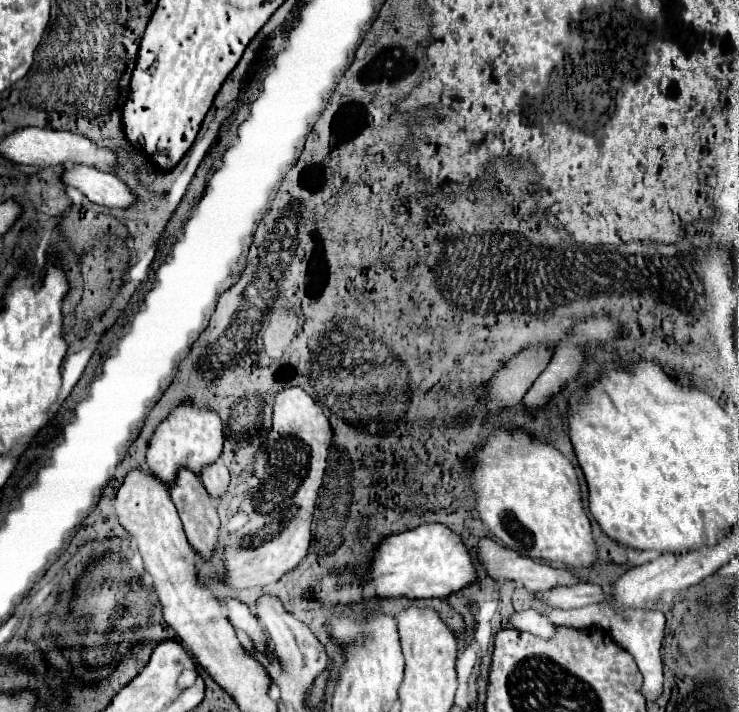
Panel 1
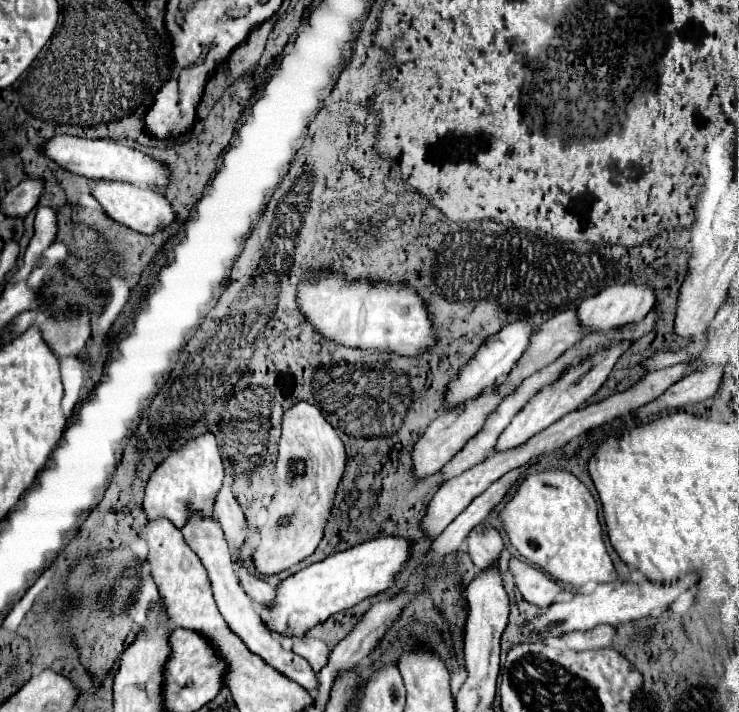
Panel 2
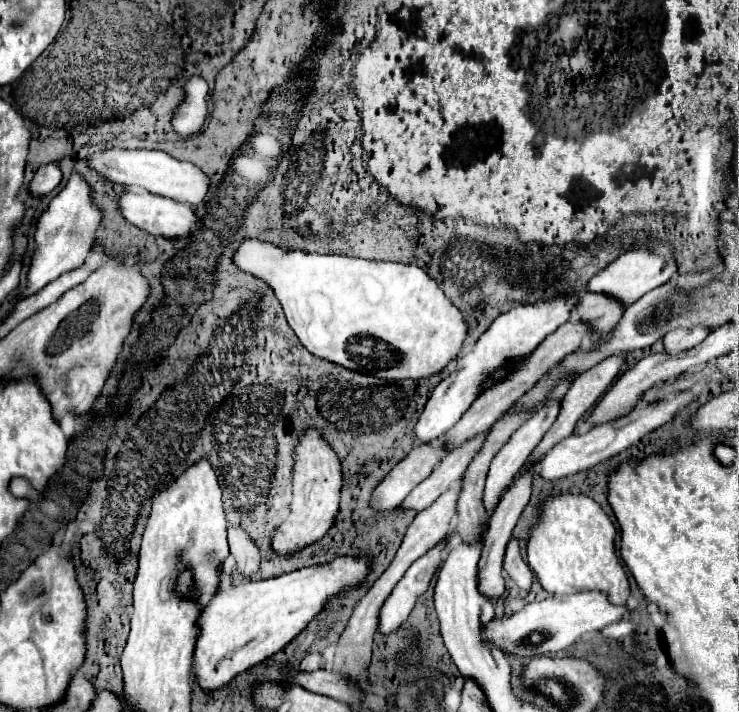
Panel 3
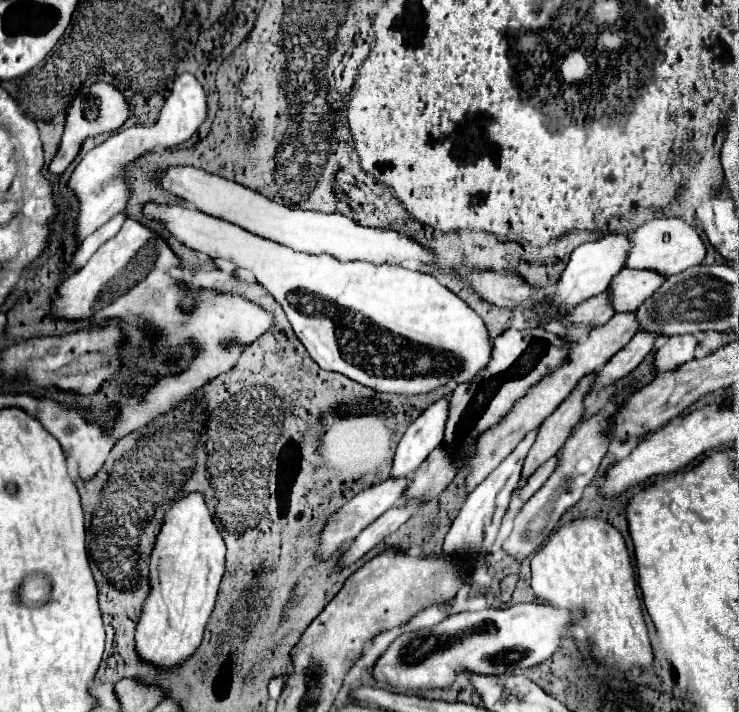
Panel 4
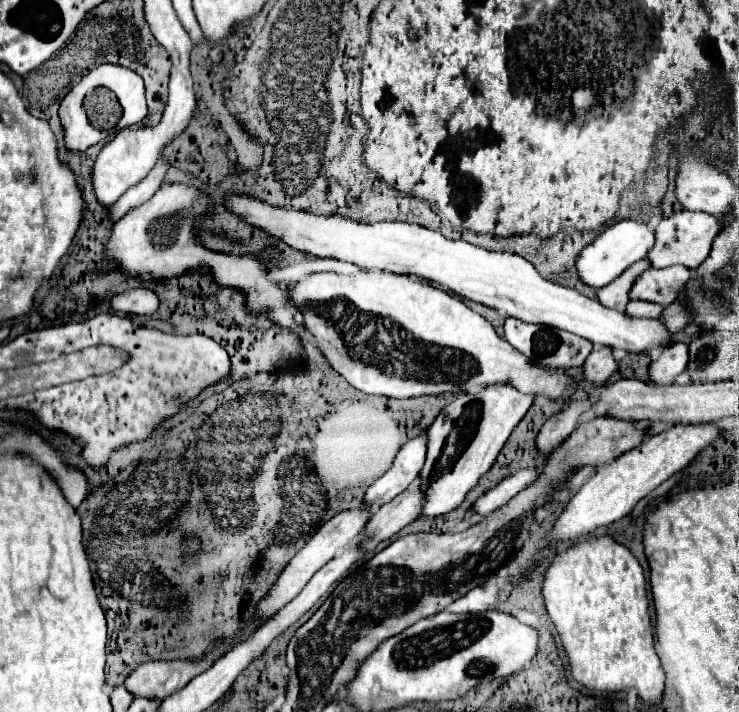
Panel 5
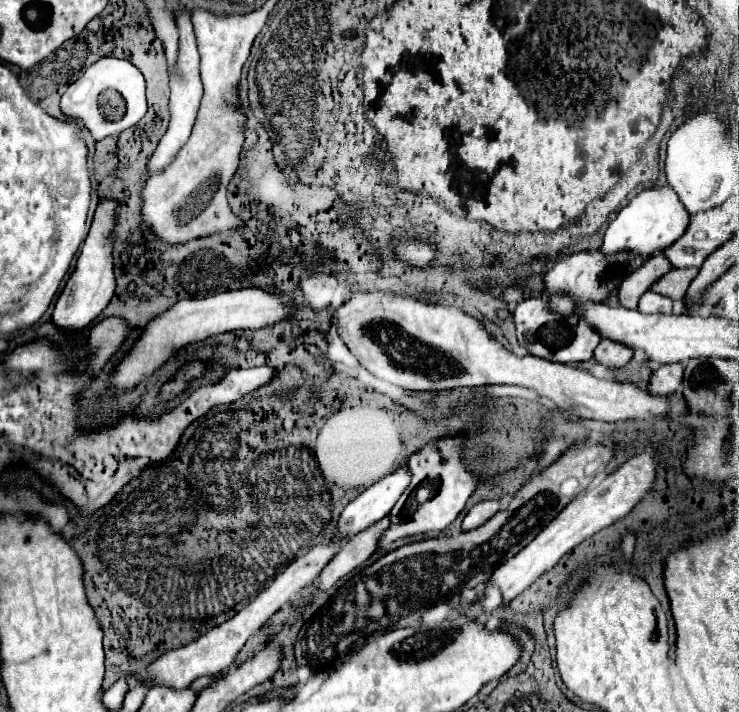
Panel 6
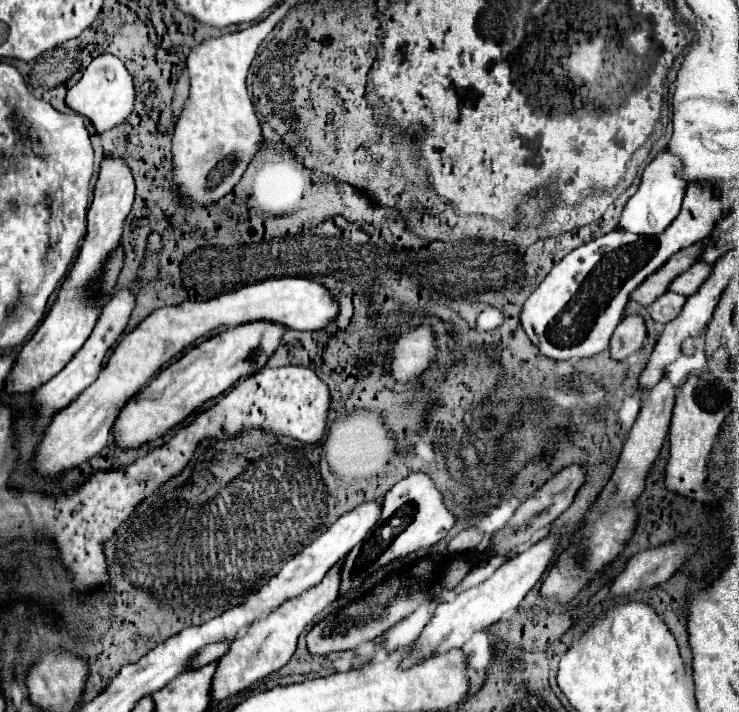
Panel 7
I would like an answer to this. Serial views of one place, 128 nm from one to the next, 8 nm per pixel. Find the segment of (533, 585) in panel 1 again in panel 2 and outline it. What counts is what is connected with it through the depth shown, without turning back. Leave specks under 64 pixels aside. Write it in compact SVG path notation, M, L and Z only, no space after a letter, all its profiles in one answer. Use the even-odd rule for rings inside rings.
M478 524L472 528L472 532L466 536L466 544L468 544L468 554L472 558L472 562L484 570L488 566L492 566L494 562L498 562L504 552L504 544L500 538L500 532L490 526L490 524Z

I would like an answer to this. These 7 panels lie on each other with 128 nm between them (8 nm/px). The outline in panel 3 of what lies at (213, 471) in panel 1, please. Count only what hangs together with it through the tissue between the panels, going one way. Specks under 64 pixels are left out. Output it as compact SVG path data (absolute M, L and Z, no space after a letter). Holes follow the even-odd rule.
M228 528L228 544L236 560L236 568L244 574L254 574L258 570L260 554L250 536L240 528Z

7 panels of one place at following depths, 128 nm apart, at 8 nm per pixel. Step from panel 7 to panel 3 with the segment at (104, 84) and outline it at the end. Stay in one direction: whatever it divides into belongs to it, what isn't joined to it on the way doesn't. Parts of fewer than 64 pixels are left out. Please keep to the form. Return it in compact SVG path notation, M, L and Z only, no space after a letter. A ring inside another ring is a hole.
M48 164L48 166L42 166L36 174L34 174L34 178L32 178L32 182L30 182L30 190L34 192L34 194L48 194L48 192L52 192L58 184L60 184L60 180L62 180L62 172L60 172L60 168L58 168L58 164Z

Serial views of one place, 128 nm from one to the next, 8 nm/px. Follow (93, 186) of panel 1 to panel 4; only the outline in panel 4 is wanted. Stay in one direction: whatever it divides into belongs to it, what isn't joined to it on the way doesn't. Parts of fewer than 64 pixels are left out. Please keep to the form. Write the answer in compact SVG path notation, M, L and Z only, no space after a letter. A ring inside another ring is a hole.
M148 204L144 214L148 218L162 220L166 228L188 248L254 272L258 282L282 304L296 336L316 364L324 370L344 374L366 388L386 394L428 394L440 386L470 382L482 368L488 366L492 358L492 340L484 320L430 274L406 268L374 266L360 260L338 262L332 256L302 254L188 206Z

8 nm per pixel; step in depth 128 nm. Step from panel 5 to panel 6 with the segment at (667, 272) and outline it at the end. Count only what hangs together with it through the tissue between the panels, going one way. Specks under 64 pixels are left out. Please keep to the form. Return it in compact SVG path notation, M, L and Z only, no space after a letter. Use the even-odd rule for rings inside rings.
M674 268L672 272L668 272L668 276L660 278L660 282L656 282L652 286L652 290L680 302L686 294L690 282L696 278L696 274L698 274L696 268Z

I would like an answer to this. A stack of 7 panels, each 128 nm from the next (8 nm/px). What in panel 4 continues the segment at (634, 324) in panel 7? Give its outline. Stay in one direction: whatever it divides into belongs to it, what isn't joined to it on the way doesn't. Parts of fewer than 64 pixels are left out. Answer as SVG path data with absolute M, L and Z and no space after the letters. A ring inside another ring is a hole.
M588 374L580 380L580 384L576 384L576 388L572 390L572 394L560 404L560 408L556 408L556 412L552 412L552 416L548 416L544 420L544 424L538 430L536 442L532 444L524 468L522 468L522 476L520 476L520 484L540 466L544 464L548 458L556 456L562 446L568 442L568 438L572 436L574 426L582 420L584 416L584 400L588 398L590 390L592 390L592 382L596 380L596 374Z

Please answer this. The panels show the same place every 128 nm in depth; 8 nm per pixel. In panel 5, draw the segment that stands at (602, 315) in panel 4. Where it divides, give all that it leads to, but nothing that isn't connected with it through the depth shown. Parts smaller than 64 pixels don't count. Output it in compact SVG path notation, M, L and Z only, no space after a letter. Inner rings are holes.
M640 260L636 264L632 264L628 270L622 272L622 276L618 276L616 280L612 280L608 286L598 290L598 300L602 304L606 304L608 308L614 308L618 312L624 312L628 302L630 302L630 290L636 282L636 278L650 268L648 260Z

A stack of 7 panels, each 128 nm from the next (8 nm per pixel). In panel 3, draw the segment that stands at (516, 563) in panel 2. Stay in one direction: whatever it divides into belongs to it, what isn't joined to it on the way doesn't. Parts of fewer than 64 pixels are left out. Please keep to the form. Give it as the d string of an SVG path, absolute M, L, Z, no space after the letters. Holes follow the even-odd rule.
M516 536L510 538L508 546L506 546L506 556L504 556L504 570L508 572L508 576L518 584L518 588L522 590L530 590L532 586L532 570L528 568L528 564L522 560L520 548L518 548L520 540Z

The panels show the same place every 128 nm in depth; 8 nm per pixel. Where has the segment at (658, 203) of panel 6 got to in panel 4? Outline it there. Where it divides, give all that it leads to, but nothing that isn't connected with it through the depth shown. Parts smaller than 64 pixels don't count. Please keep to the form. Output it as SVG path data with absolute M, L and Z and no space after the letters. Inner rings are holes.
M610 232L610 234L604 234L602 238L598 238L594 242L580 244L572 252L566 270L564 270L560 282L556 284L556 290L552 294L554 302L572 310L582 300L604 292L610 286L612 278L626 266L626 258L630 254L630 248L632 248L632 240L630 240L628 234L622 234L622 232Z

